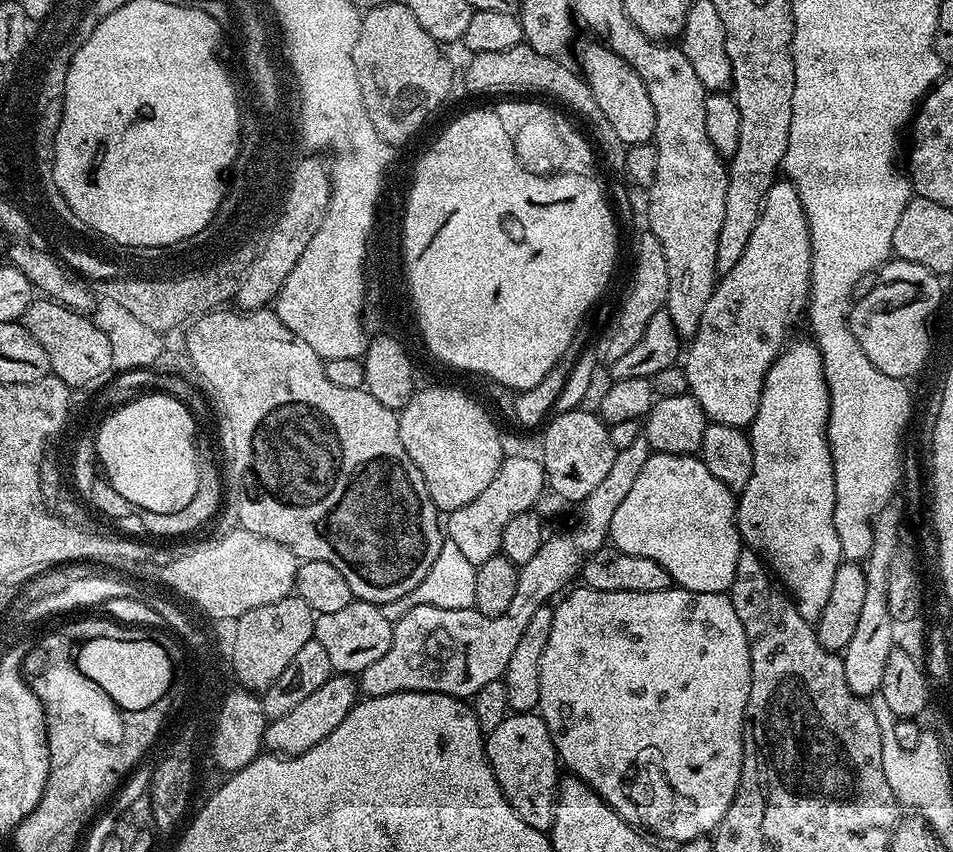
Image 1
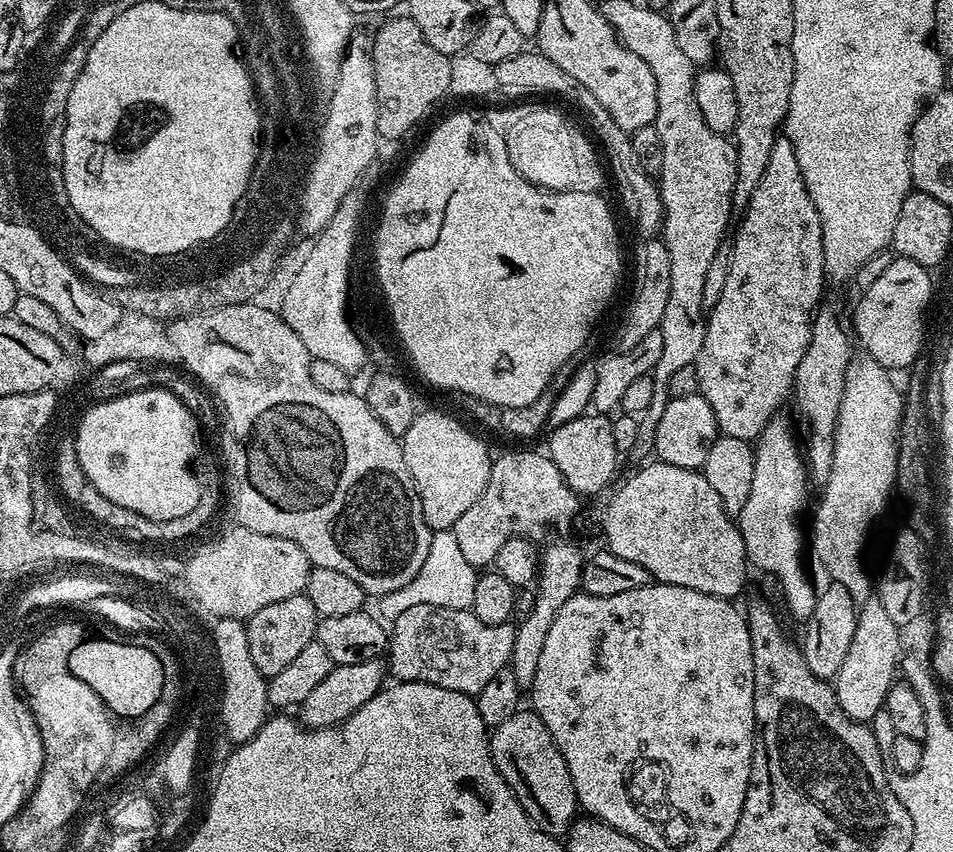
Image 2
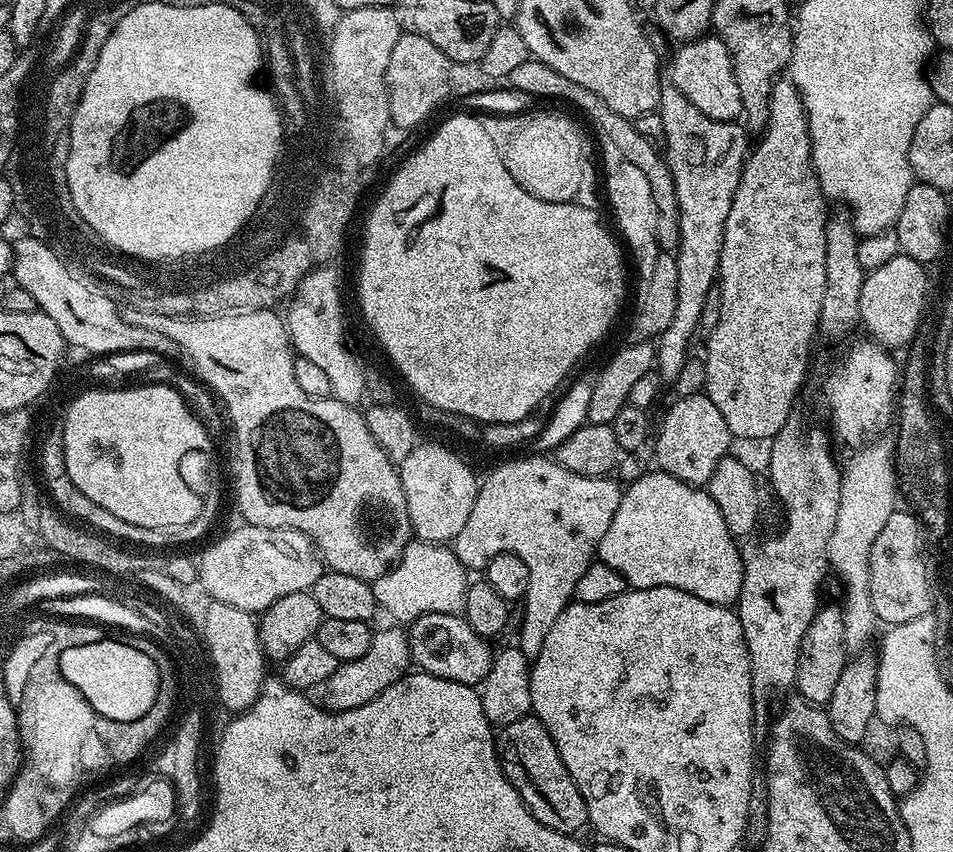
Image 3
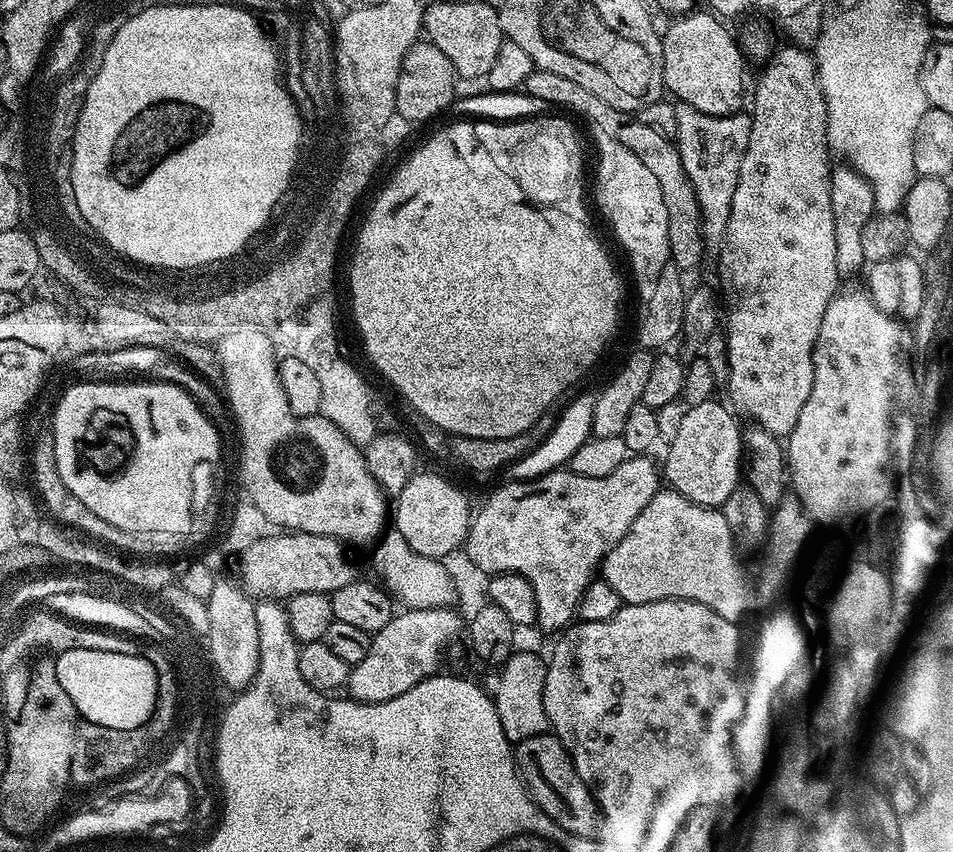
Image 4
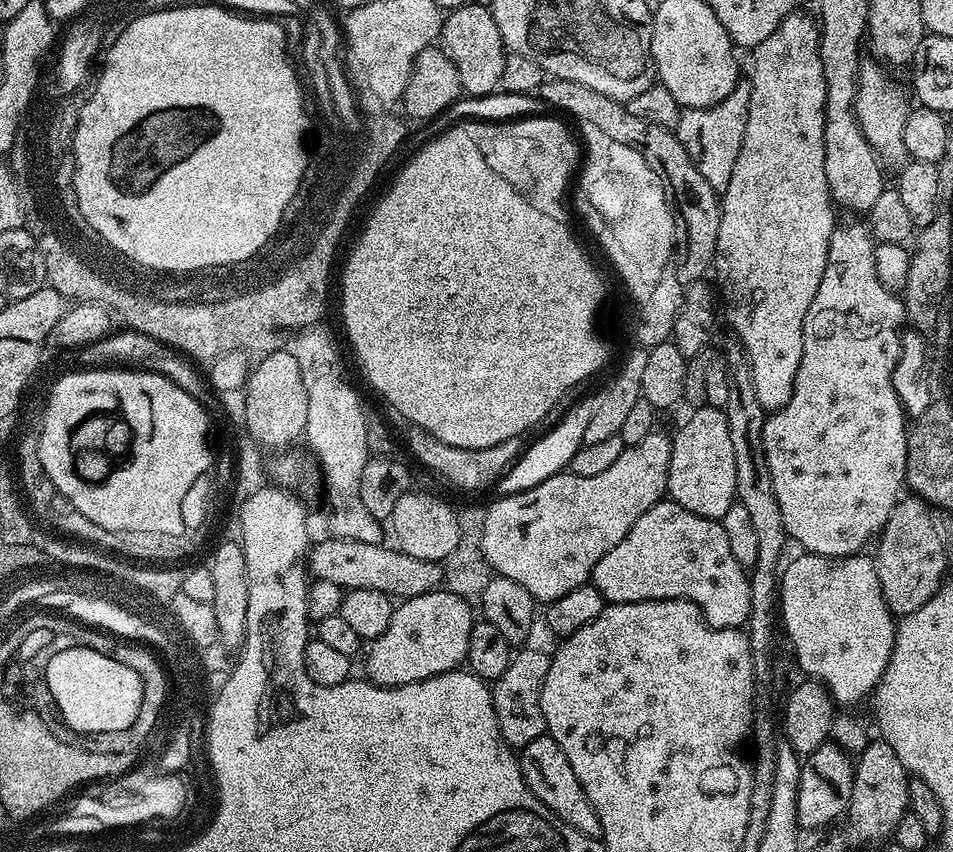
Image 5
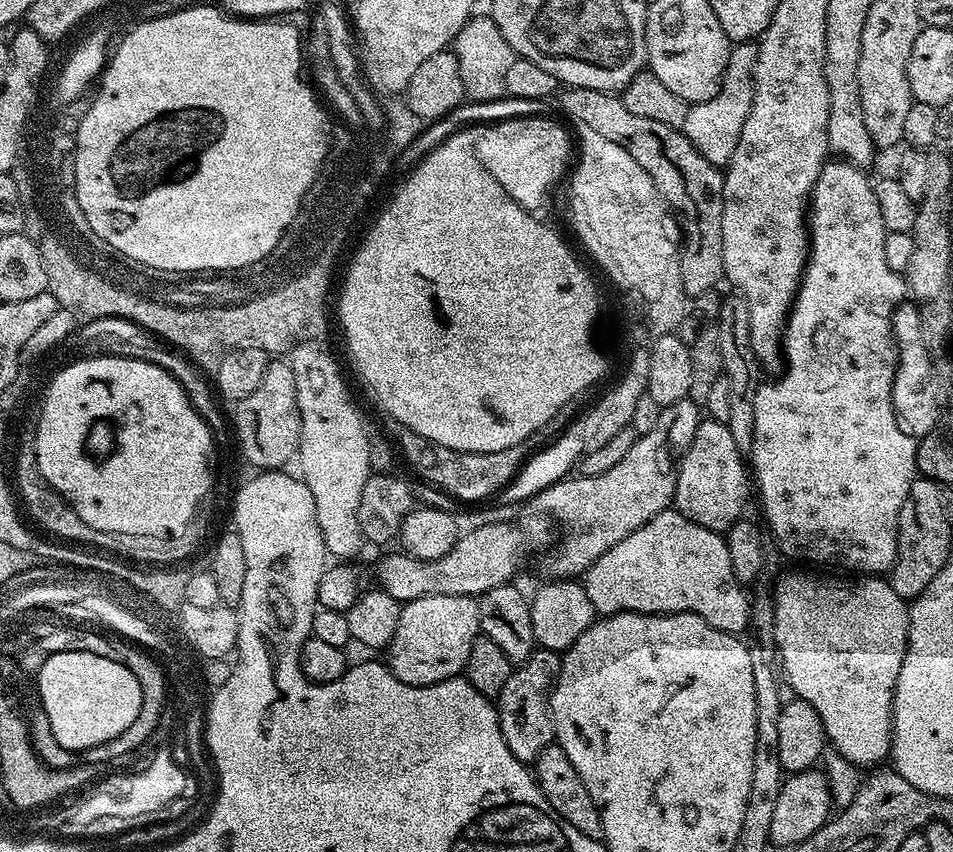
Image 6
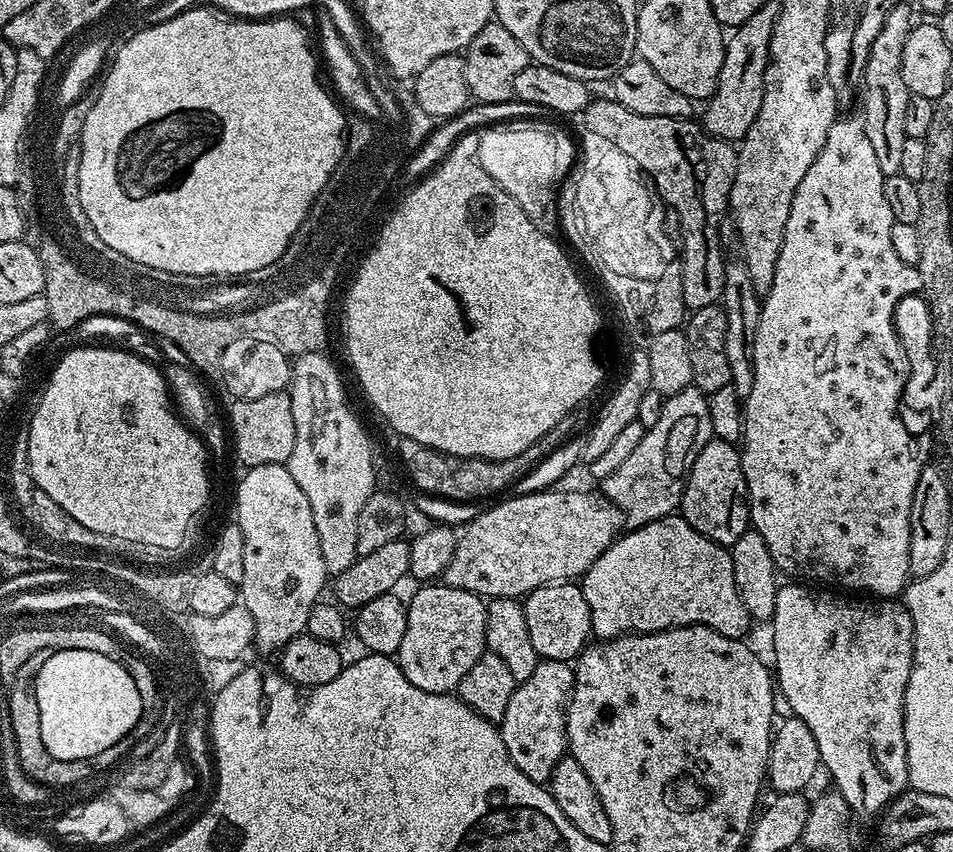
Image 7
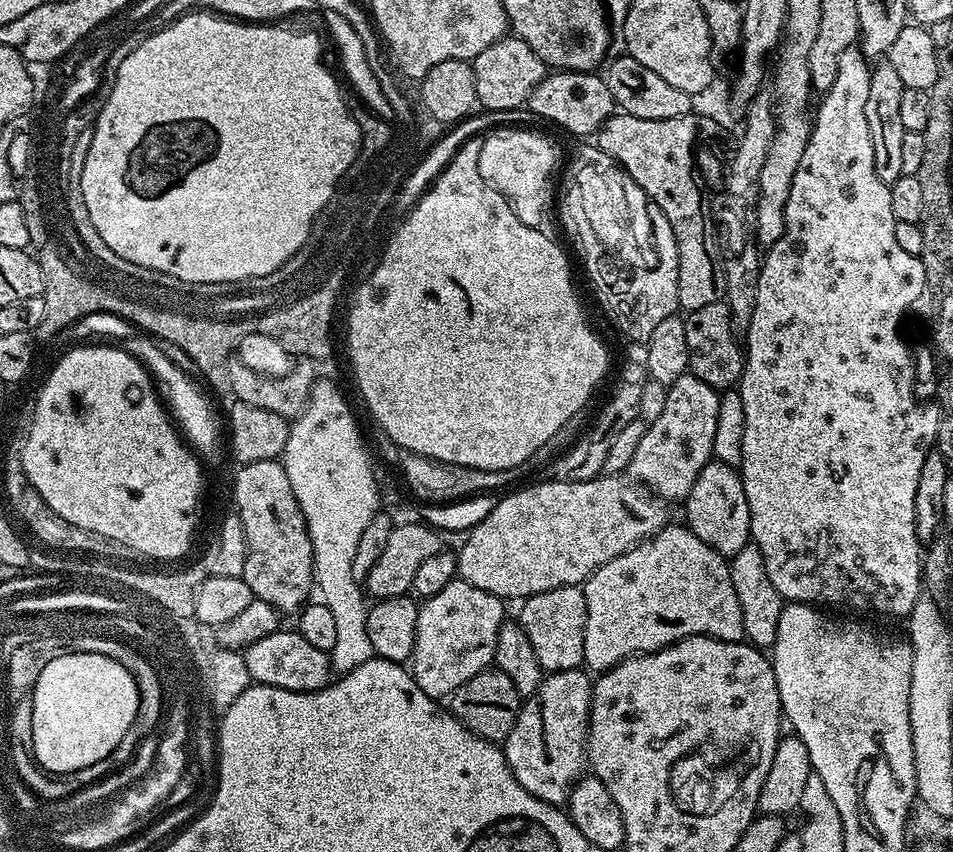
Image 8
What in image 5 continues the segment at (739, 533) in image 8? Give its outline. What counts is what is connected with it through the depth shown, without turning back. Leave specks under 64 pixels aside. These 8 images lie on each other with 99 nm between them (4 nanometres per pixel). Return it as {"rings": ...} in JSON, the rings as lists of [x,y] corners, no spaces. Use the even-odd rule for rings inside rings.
{"rings":[[[705,406],[691,414],[693,416],[672,436],[667,495],[678,506],[702,518],[723,521],[726,510],[736,500],[734,445],[730,442],[730,426],[723,408]]]}

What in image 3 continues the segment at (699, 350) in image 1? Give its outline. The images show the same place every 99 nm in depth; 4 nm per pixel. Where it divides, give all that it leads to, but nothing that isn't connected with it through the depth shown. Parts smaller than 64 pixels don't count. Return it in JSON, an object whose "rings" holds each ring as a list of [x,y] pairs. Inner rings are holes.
{"rings":[[[777,79],[772,88],[768,124],[759,133],[760,141],[755,141],[744,162],[744,173],[738,182],[738,190],[734,194],[734,203],[730,205],[730,215],[726,218],[726,230],[722,242],[720,255],[720,271],[718,273],[718,287],[722,306],[718,314],[718,326],[706,337],[708,349],[702,353],[706,366],[706,386],[704,392],[718,406],[722,418],[726,418],[726,426],[733,436],[738,438],[772,438],[779,434],[782,426],[786,426],[789,416],[793,415],[792,403],[800,392],[804,382],[804,375],[808,372],[808,355],[812,352],[812,339],[818,336],[820,315],[822,314],[822,294],[826,294],[826,222],[830,211],[829,201],[820,188],[816,171],[812,165],[812,143],[808,129],[808,113],[804,111],[804,103],[800,91],[791,79]]]}

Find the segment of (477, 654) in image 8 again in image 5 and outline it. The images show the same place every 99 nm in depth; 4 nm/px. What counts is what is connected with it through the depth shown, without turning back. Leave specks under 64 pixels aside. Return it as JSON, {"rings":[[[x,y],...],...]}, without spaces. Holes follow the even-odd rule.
{"rings":[[[437,590],[401,599],[392,609],[390,626],[368,648],[367,679],[381,688],[422,682],[465,663],[474,623],[473,605],[456,593]]]}

